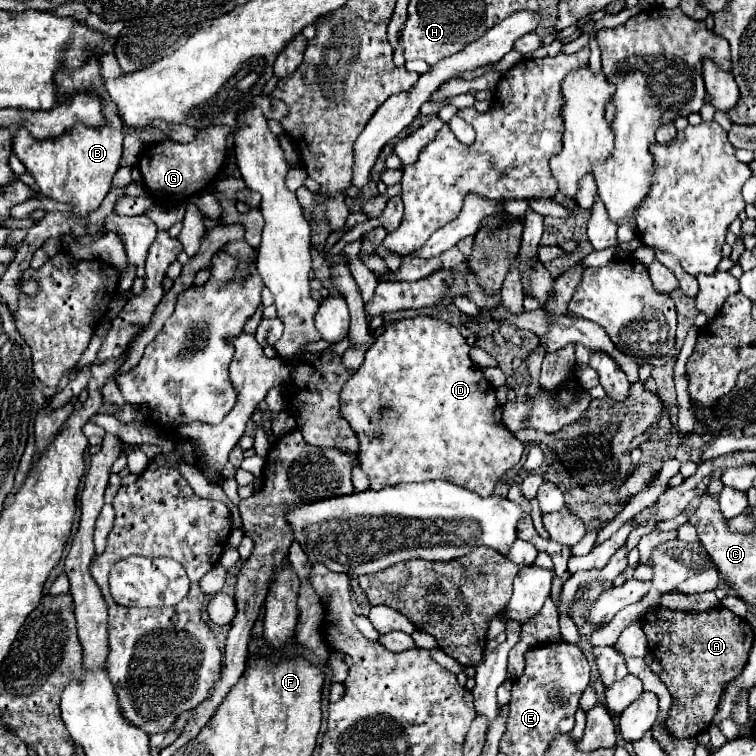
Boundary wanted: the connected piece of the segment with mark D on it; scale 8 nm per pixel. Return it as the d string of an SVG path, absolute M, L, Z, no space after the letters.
M430 316L392 322L368 348L364 364L340 392L340 414L358 436L358 462L372 490L404 482L446 480L488 496L498 480L520 462L524 442L502 424L496 390L472 364L468 352L470 346L456 326Z

